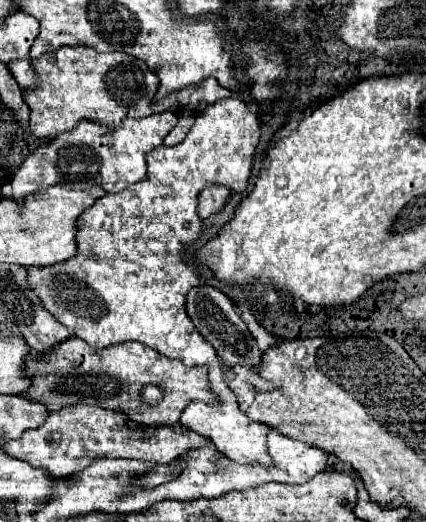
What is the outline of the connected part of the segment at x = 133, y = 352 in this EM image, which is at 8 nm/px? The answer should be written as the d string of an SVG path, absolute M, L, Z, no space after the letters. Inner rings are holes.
M72 336L48 352L38 354L30 352L24 362L24 374L32 380L24 398L32 402L40 402L48 408L48 412L56 412L60 408L70 408L76 404L94 404L100 408L124 408L124 412L134 412L134 420L138 424L176 424L184 406L190 400L212 402L214 394L208 390L208 376L204 366L186 368L180 360L158 354L146 344L124 342L114 344L104 350L92 348L84 340ZM156 384L166 394L160 400L160 406L144 404L140 392L144 386Z

